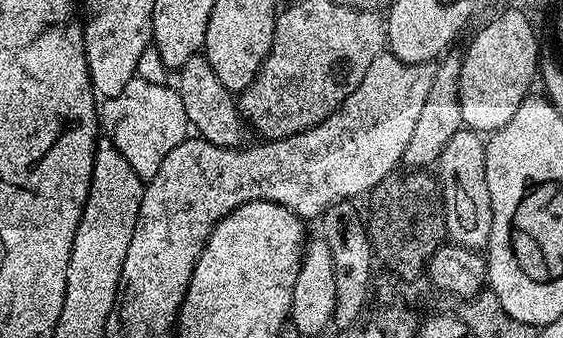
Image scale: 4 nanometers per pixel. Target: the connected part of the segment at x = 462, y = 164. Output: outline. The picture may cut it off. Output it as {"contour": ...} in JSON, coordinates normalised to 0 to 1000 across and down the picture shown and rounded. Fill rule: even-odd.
{"contour":[[[819,376],[796,417],[774,488],[782,536],[787,607],[792,612],[792,692],[805,719],[826,734],[861,737],[870,716],[874,680],[874,586],[867,574],[863,524],[863,414],[831,376]]]}

